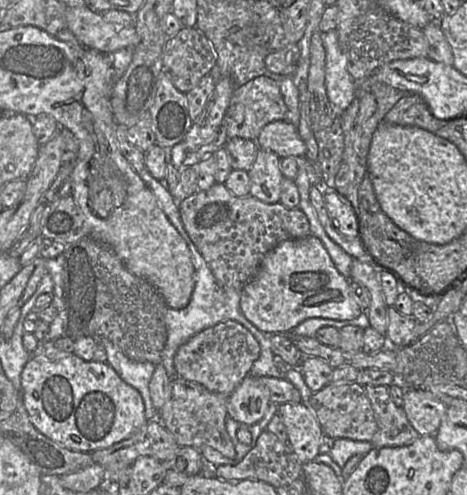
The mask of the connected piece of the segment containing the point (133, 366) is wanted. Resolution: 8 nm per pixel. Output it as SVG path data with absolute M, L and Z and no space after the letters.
M93 337L102 345L107 354L107 363L114 368L120 378L137 389L145 404L147 419L156 419L157 410L154 408L149 391L149 383L156 365L150 362L139 362L125 356L109 339Z

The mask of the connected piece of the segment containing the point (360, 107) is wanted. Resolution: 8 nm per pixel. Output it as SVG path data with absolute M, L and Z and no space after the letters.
M374 74L357 84L355 96L351 104L336 117L333 124L314 134L318 146L317 165L322 173L323 189L334 189L351 202L354 210L358 212L358 190L367 173L367 156L371 139L377 126L383 121L387 112L403 97L410 94L379 81Z

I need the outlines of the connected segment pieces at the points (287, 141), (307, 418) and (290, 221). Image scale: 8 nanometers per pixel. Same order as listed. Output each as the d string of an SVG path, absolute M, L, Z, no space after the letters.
M284 120L267 124L256 139L261 149L274 152L280 158L305 157L307 147L297 127Z
M304 402L285 403L278 407L288 434L288 444L299 461L304 464L313 460L327 445L327 438L311 407Z
M214 183L209 189L197 191L179 202L182 224L193 244L197 247L222 288L240 292L257 273L263 257L283 241L310 235L310 224L306 214L298 207L290 209L280 202L264 203L247 195L237 197L224 183Z

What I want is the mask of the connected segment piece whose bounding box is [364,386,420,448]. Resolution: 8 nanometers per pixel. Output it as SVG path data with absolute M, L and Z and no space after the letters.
M388 386L364 387L378 426L371 440L375 448L409 446L420 437L404 409L392 400Z

